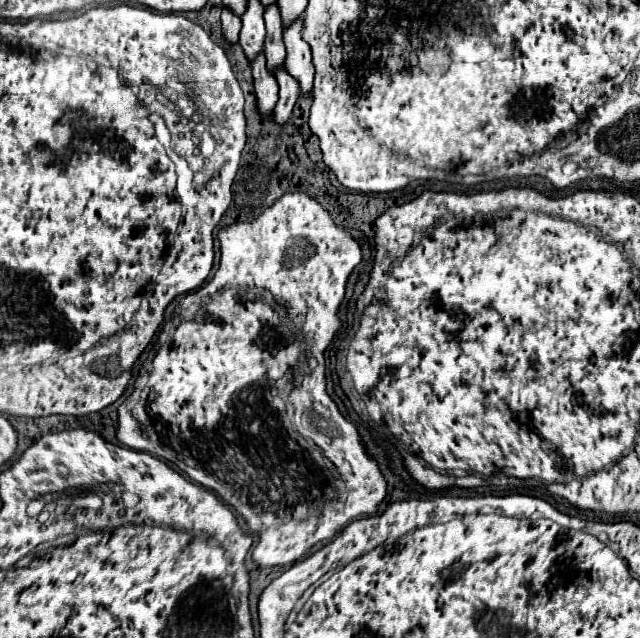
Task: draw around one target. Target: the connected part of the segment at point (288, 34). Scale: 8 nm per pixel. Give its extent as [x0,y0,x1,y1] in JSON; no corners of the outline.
[283,18,313,92]

